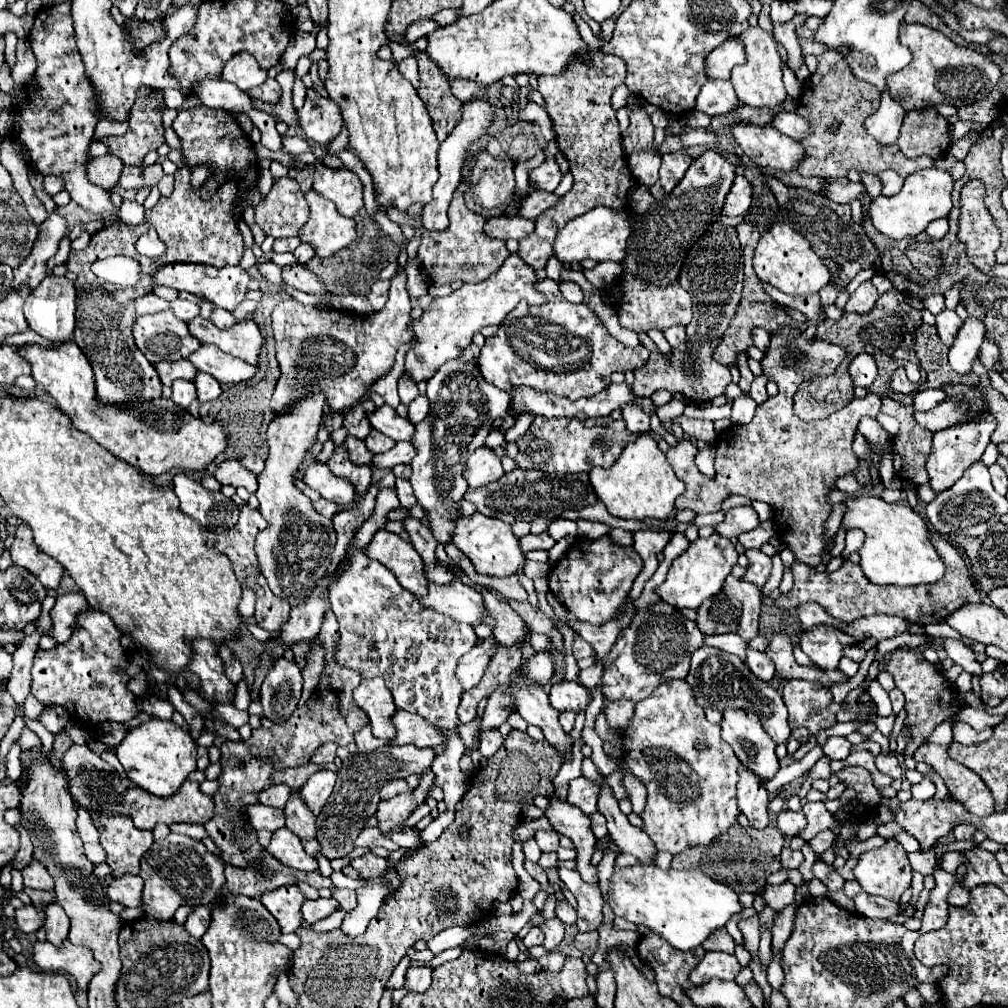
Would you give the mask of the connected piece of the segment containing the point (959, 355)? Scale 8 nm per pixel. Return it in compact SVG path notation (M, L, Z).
M968 317L962 321L954 345L950 347L950 365L954 371L966 375L972 369L972 361L978 355L978 349L986 337L986 325L980 319Z

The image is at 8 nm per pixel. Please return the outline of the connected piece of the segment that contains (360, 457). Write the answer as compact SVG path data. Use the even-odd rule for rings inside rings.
M348 435L346 441L344 441L344 447L346 447L346 451L348 451L350 461L356 463L356 465L364 465L364 463L368 463L370 457L372 457L372 453L366 449L366 445L364 445L362 439L356 439L356 437L350 437L350 435Z

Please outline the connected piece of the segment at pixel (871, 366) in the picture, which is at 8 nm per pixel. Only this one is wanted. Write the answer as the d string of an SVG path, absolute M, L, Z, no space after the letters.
M866 353L856 355L852 359L850 367L848 367L848 373L850 373L854 385L868 387L876 379L876 361L874 361L874 357L866 355Z

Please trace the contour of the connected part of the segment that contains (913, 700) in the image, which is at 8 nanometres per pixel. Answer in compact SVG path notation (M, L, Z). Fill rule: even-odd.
M896 649L892 651L890 659L884 665L884 671L888 671L894 677L896 687L904 693L906 697L906 719L904 719L904 733L910 733L910 739L906 743L906 749L902 751L904 757L912 757L914 751L928 743L928 737L932 731L944 723L944 721L956 721L956 713L960 711L960 701L958 695L952 693L956 691L956 685L948 681L942 671L938 671L936 665L928 663L920 651L914 649Z

